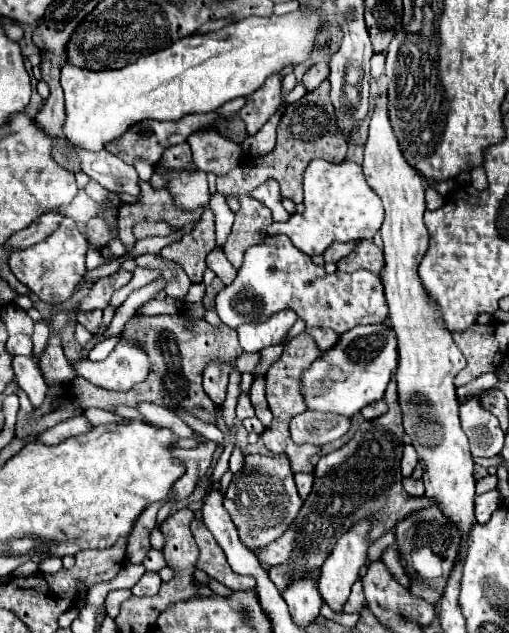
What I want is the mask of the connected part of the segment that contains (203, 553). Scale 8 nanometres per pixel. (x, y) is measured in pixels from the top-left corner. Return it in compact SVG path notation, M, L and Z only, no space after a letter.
M197 517L191 521L191 531L193 539L199 547L199 561L197 569L205 571L209 577L217 579L229 589L255 589L255 579L237 575L229 569L229 563L226 561L225 553L221 547L217 547L217 541L211 537L207 527L197 527Z

